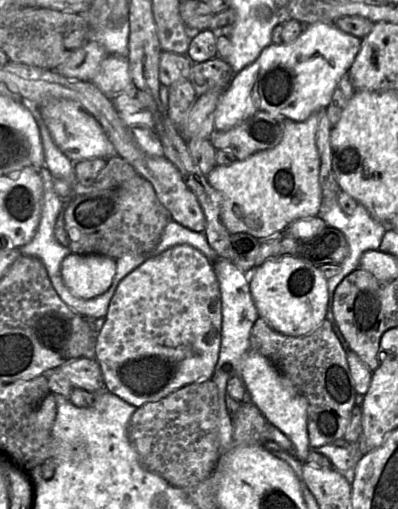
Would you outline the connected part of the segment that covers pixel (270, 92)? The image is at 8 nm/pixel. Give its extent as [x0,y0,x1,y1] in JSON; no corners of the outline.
[214,22,361,131]

